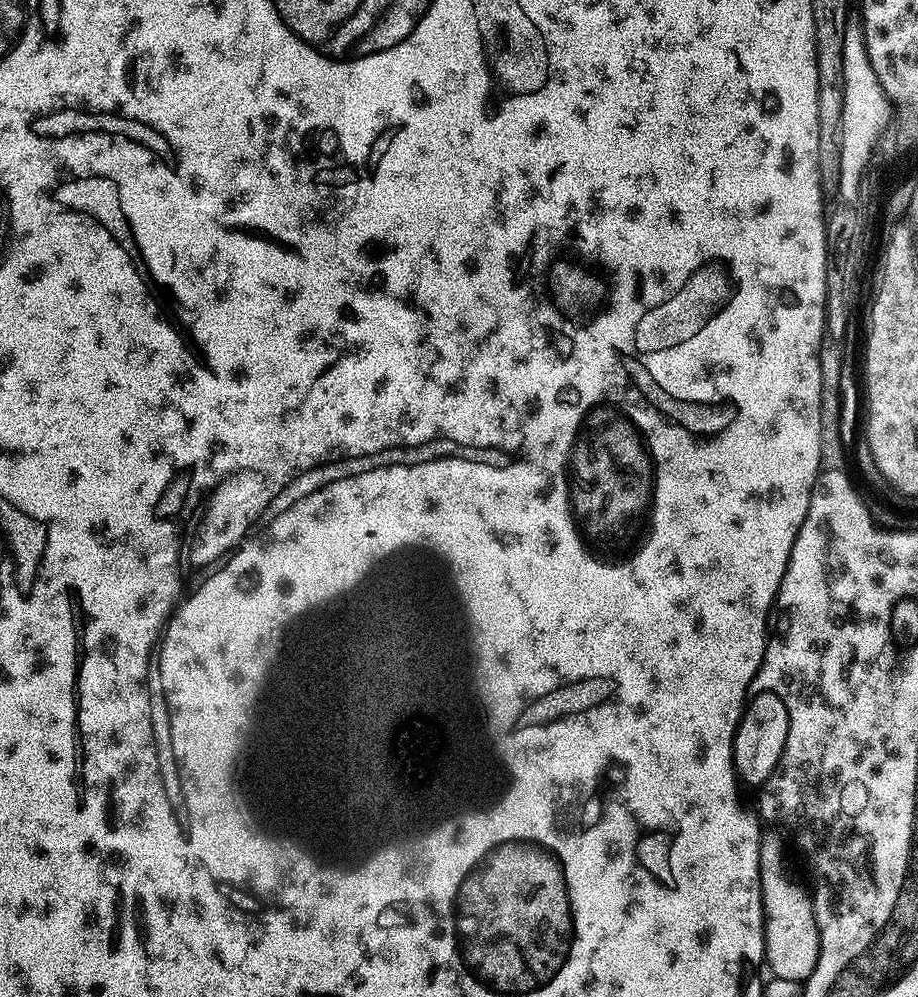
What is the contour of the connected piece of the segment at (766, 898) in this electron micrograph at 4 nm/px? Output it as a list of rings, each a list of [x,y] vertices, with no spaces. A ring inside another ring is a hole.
[[[765,831],[760,842],[760,893],[764,903],[764,960],[771,975],[787,980],[807,981],[820,957],[820,925],[816,922],[813,897],[788,873],[784,861],[784,840],[776,832]]]

